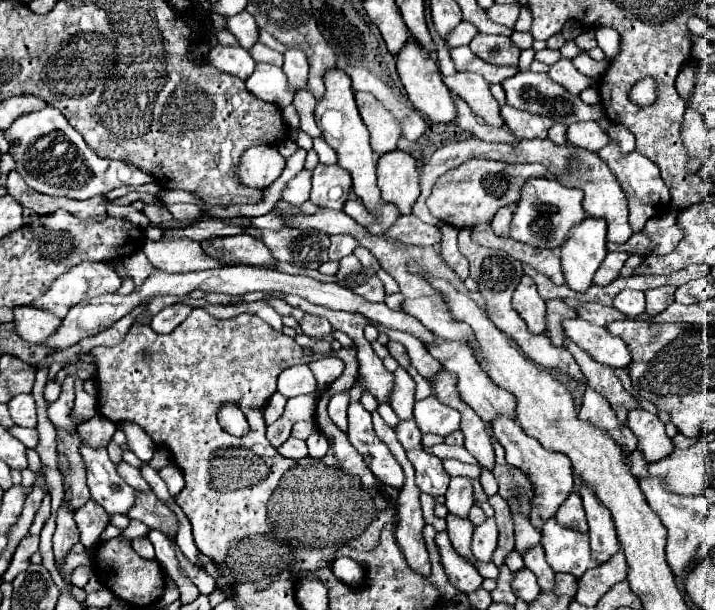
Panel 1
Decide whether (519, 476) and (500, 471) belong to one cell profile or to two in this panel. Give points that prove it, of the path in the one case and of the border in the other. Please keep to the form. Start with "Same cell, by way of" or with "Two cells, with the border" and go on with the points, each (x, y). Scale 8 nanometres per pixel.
Same cell, by way of (509, 471)

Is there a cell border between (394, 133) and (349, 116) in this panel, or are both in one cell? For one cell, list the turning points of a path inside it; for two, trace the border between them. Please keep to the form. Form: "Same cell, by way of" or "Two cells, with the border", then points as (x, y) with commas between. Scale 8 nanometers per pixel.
Two cells, with the border (354, 92), (354, 98), (361, 114), (361, 119), (370, 133), (371, 149), (378, 156)

